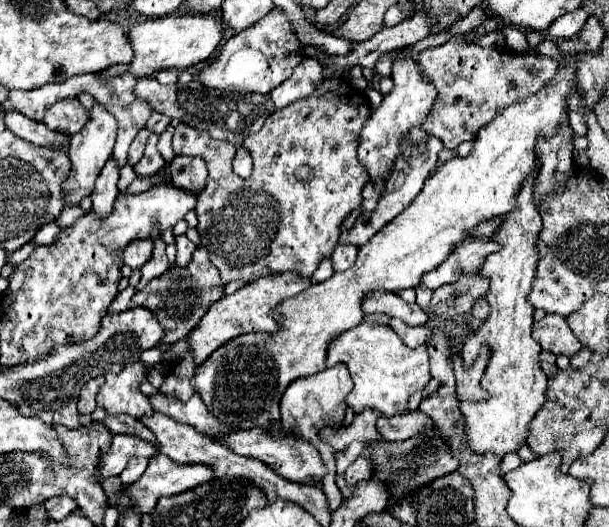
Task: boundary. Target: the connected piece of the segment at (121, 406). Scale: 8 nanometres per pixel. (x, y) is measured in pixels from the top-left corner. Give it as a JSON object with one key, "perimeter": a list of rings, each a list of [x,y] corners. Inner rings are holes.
{"perimeter":[[[137,360],[135,364],[127,364],[117,376],[105,376],[105,384],[97,394],[97,404],[103,406],[107,414],[129,414],[133,418],[151,414],[153,408],[149,404],[149,398],[143,392],[139,392],[139,384],[143,378],[145,378],[145,364],[141,360]]]}

